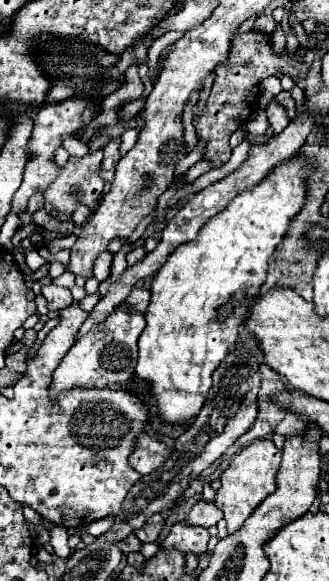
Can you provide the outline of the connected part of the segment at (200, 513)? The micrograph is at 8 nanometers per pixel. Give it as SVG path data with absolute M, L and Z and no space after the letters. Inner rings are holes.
M197 501L191 507L191 513L187 517L189 525L201 525L201 527L211 527L217 521L221 521L221 511L217 511L213 501Z

